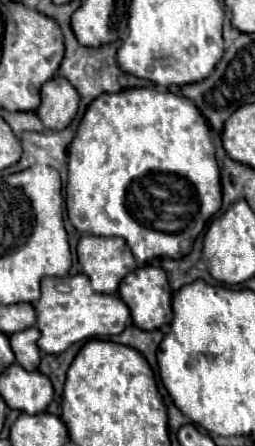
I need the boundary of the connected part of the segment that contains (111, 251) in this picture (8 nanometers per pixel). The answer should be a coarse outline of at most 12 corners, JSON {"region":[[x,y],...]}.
{"region":[[82,236],[78,262],[112,294],[136,260],[124,238]]}

